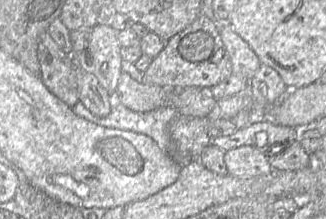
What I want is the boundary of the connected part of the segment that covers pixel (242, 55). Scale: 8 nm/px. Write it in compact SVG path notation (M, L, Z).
M230 23L220 24L220 37L230 56L231 73L250 81L261 64L258 56L249 44L233 30Z

